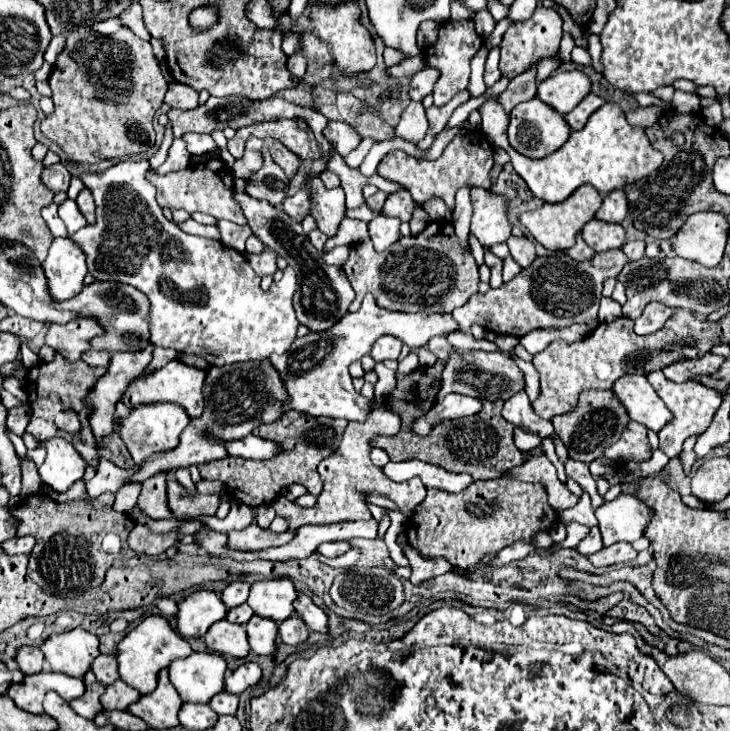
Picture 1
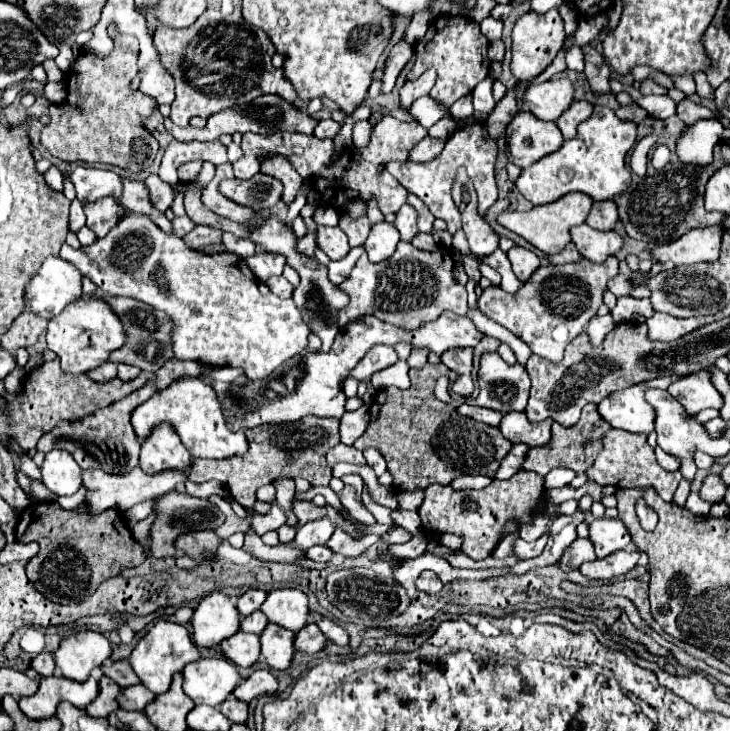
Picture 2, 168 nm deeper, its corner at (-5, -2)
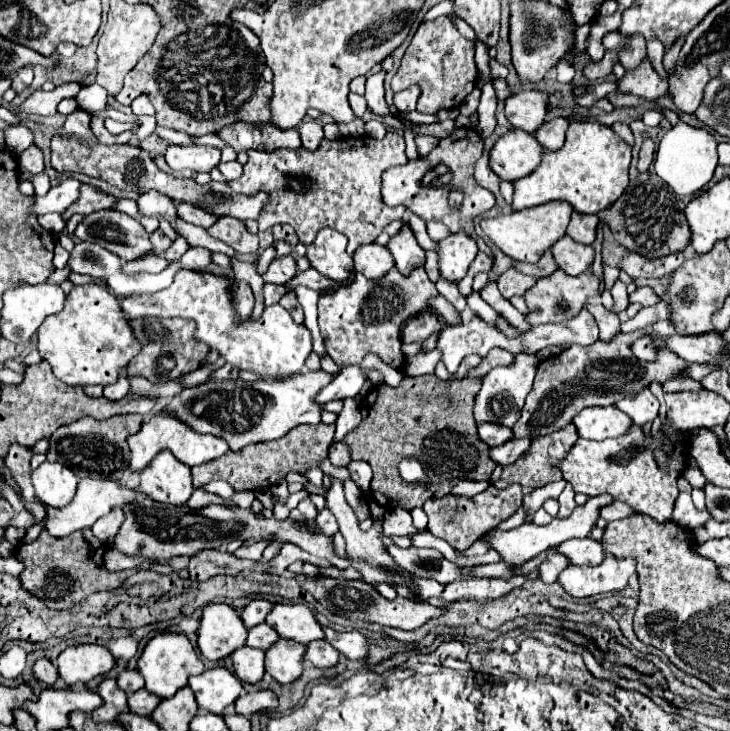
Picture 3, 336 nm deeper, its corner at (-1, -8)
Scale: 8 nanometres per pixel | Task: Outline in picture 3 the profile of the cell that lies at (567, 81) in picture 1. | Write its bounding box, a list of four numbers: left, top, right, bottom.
[506,90,548,132]

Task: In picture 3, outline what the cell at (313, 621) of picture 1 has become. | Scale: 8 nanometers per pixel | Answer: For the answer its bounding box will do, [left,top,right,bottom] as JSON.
[326,628,368,660]

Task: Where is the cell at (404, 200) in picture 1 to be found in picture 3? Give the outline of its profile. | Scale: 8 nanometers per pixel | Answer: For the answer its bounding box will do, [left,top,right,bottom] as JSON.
[388,222,424,274]

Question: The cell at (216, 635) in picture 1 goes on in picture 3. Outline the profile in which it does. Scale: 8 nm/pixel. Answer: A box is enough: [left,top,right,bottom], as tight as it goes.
[230,646,264,684]

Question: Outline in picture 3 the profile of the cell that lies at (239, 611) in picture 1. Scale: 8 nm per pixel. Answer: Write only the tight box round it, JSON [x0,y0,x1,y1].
[246,622,278,650]

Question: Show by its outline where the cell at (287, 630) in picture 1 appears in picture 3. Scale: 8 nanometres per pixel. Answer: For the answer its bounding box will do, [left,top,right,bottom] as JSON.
[304,640,338,668]

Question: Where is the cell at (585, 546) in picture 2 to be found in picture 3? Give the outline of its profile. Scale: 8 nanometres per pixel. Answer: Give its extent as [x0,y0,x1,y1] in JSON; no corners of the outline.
[540,554,570,582]

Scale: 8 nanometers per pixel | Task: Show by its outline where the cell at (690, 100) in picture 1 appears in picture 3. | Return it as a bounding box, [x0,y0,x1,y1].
[618,60,668,98]

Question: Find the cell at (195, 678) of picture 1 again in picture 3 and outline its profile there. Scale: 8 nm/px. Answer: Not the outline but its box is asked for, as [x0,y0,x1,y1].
[188,666,242,714]

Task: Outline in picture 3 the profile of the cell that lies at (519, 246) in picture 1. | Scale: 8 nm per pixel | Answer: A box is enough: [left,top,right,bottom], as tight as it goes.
[498,268,536,300]

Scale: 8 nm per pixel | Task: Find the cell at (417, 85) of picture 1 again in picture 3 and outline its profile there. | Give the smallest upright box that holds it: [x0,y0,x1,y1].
[394,84,420,112]

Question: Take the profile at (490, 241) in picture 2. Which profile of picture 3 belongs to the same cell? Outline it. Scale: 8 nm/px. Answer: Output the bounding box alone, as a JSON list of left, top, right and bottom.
[438,232,478,280]

